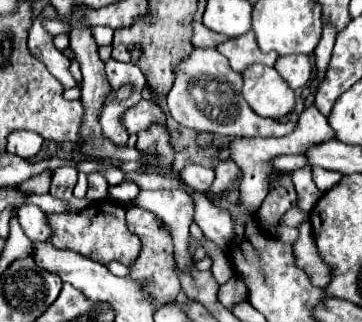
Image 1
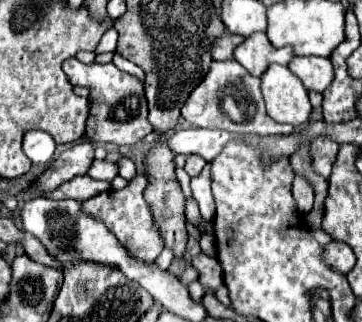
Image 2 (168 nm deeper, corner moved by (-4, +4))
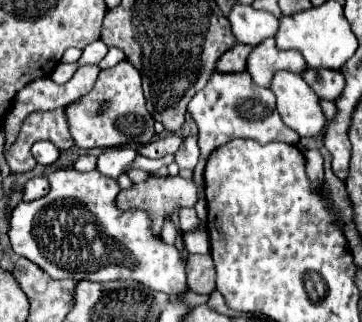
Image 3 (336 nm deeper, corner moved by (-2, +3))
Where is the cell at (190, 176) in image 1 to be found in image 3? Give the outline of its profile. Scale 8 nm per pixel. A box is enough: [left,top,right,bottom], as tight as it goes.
[176,136,200,170]

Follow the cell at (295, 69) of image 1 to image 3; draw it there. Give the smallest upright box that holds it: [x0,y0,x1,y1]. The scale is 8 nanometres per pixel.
[304,70,344,100]

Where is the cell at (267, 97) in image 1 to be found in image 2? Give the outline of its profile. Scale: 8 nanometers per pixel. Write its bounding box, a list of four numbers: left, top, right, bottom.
[262,65,312,127]

